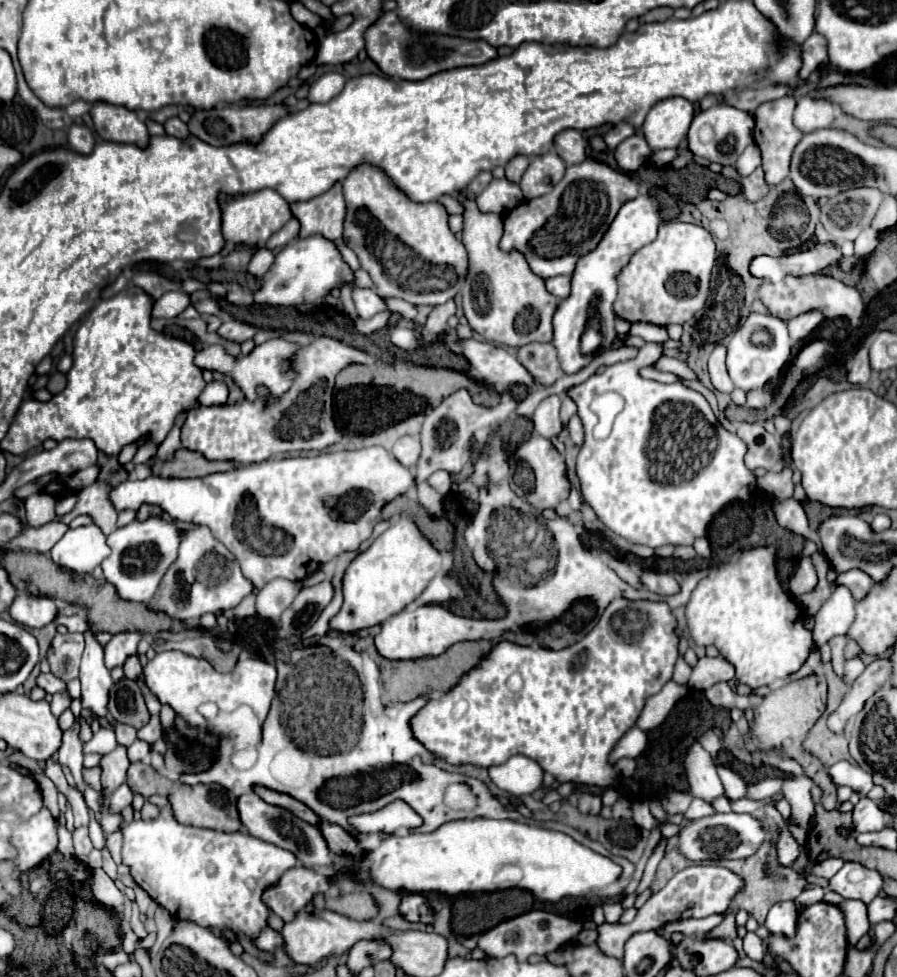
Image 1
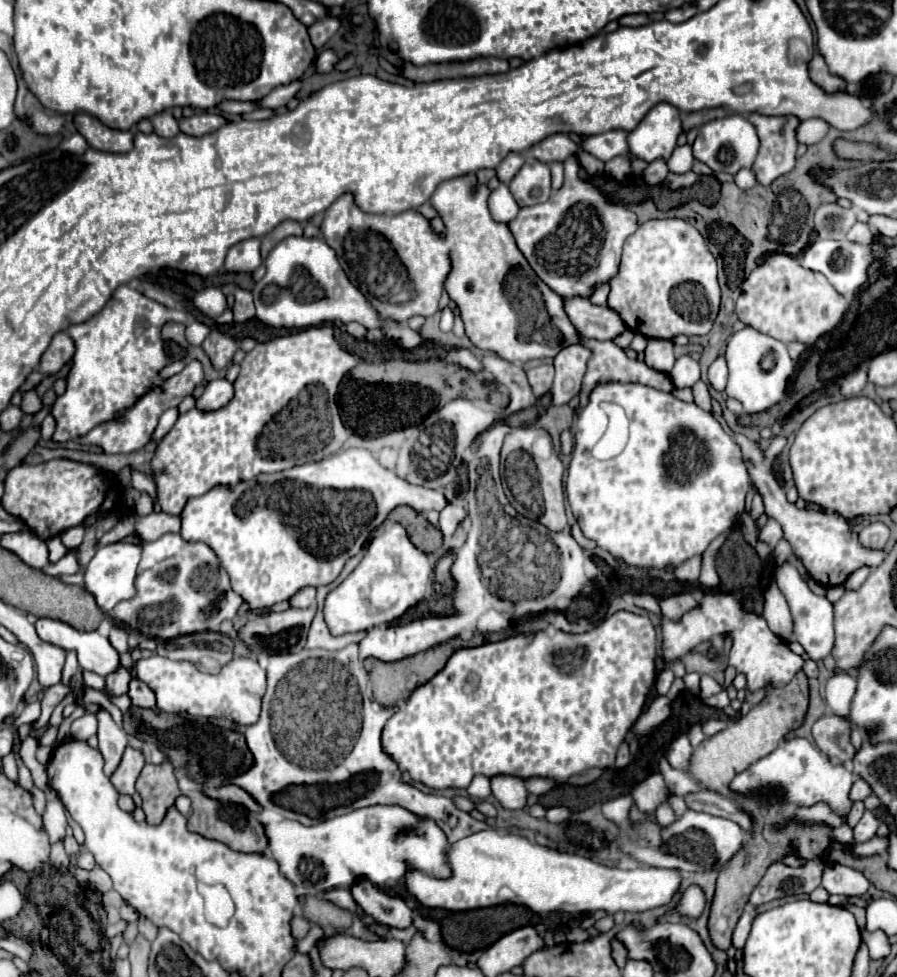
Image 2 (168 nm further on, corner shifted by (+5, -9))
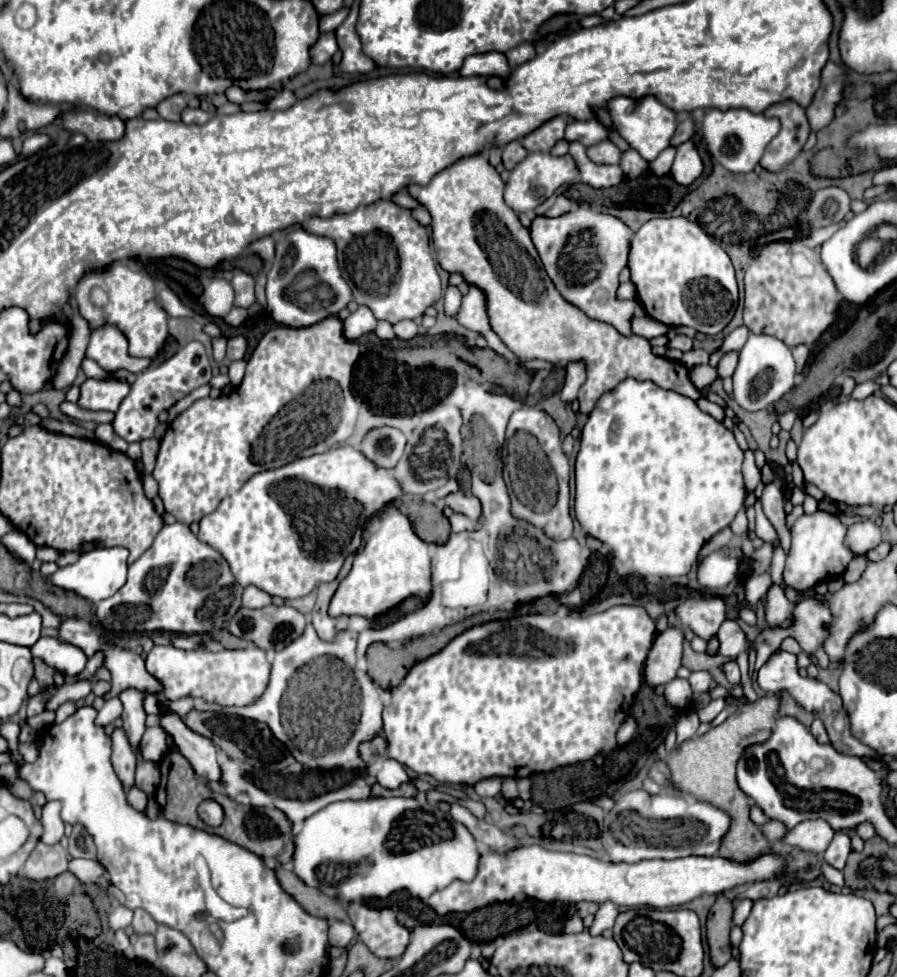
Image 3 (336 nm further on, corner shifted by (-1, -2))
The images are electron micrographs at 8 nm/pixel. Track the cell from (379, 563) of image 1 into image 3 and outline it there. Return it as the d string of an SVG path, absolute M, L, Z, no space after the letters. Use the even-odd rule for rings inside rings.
M387 505L385 513L379 519L379 527L367 535L363 549L359 549L355 555L349 575L339 583L339 589L335 591L329 607L331 617L339 615L375 617L399 605L403 599L411 595L427 597L431 587L429 569L431 559L427 543L423 543L413 533L409 519L403 513L399 513L397 507Z

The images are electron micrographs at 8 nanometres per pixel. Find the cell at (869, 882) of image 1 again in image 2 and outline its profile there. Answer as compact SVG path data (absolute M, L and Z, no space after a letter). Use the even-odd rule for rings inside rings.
M833 864L833 866L825 866L821 886L829 894L837 894L837 896L863 896L867 894L871 884L859 870Z

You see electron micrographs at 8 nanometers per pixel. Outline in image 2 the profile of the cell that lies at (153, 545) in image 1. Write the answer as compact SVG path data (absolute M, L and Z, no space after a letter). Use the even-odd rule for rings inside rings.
M113 542L101 546L93 556L93 560L87 564L83 586L95 596L99 608L103 608L105 612L111 612L117 602L135 596L135 578L141 560L141 550L143 550L141 542Z

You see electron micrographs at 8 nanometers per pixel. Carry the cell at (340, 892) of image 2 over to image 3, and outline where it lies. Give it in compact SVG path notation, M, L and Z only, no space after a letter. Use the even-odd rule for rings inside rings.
M363 903L349 905L349 921L359 941L379 959L397 959L409 943L409 931L395 921L393 909L369 909Z

